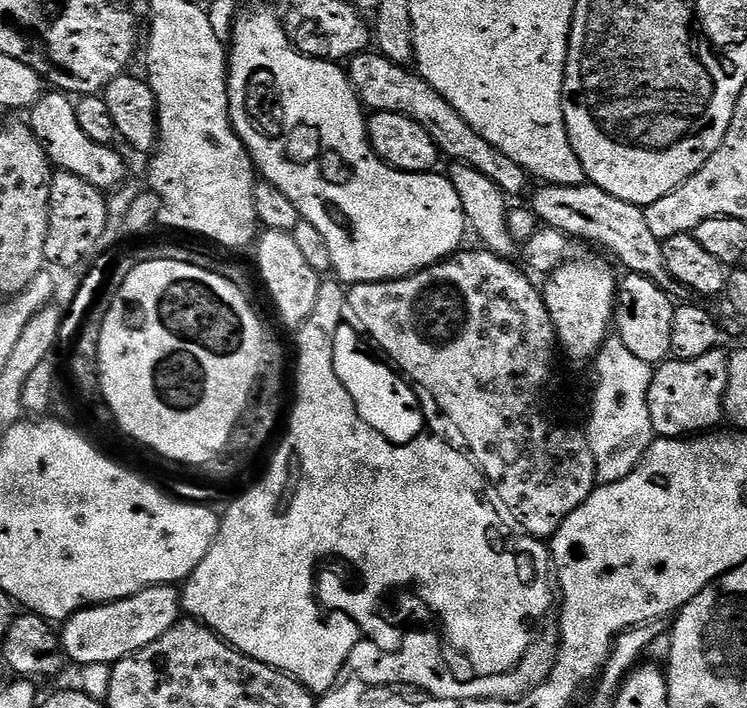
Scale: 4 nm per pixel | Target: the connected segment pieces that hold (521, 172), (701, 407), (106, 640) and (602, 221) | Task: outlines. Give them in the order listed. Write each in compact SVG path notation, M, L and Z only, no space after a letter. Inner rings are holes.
M369 50L359 52L347 61L346 71L365 109L402 114L418 122L418 126L422 126L422 130L426 130L430 138L434 138L441 153L447 159L449 156L449 161L464 164L467 168L478 170L480 174L486 174L486 178L490 178L494 186L504 191L505 197L513 198L512 196L520 196L524 191L529 191L528 171L518 166L514 158L502 154L502 150L490 146L490 142L486 142L486 138L482 138L482 134L478 134L478 130L474 130L474 126L470 126L470 122L466 122L466 118L462 118L462 114L454 110L454 106L450 106L450 102L446 102L446 98L442 98L442 94L438 94L438 90L434 90L434 86L430 86L430 82L422 79L411 67L390 62L390 58L381 56L375 50Z
M723 347L710 350L710 354L702 354L702 358L677 360L669 358L653 371L648 405L650 406L650 422L652 431L660 438L688 438L693 434L704 434L717 427L719 420L725 419L723 400L728 389L729 353Z
M159 584L144 588L130 598L109 604L94 604L68 617L62 624L62 652L76 664L105 664L111 666L122 658L150 646L166 630L182 618L182 592L179 587Z
M591 182L578 186L544 184L534 192L531 193L530 207L541 225L556 228L570 238L581 236L582 239L613 252L617 260L615 263L620 263L625 273L633 272L650 278L665 290L673 287L674 281L668 273L663 243L654 238L650 226L646 226L646 214L641 205L622 202L622 198L606 194L606 190Z

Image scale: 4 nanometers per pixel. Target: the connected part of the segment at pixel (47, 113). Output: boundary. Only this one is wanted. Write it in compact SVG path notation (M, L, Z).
M59 90L45 91L37 104L30 109L32 133L43 144L48 159L61 172L78 174L92 186L101 190L116 188L124 180L124 160L115 152L115 147L99 144L86 138L86 130L78 126L78 114L73 97Z

